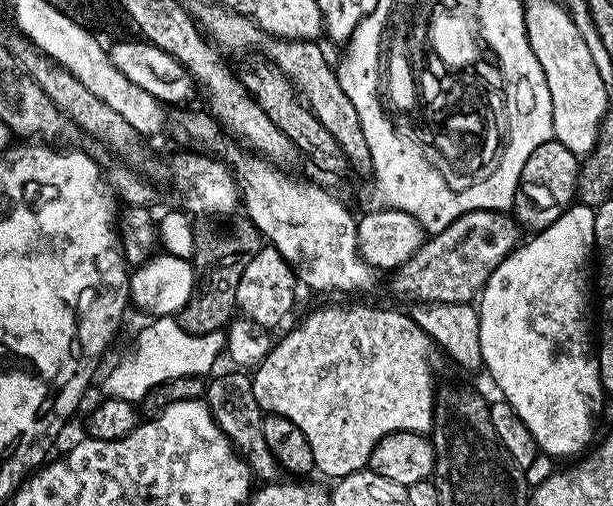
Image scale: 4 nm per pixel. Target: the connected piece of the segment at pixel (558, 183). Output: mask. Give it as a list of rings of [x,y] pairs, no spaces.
[[[553,139],[540,143],[540,147],[528,155],[528,163],[524,163],[524,171],[520,171],[512,206],[512,216],[523,230],[537,231],[548,227],[575,204],[579,164],[580,158],[568,151],[564,143]]]

